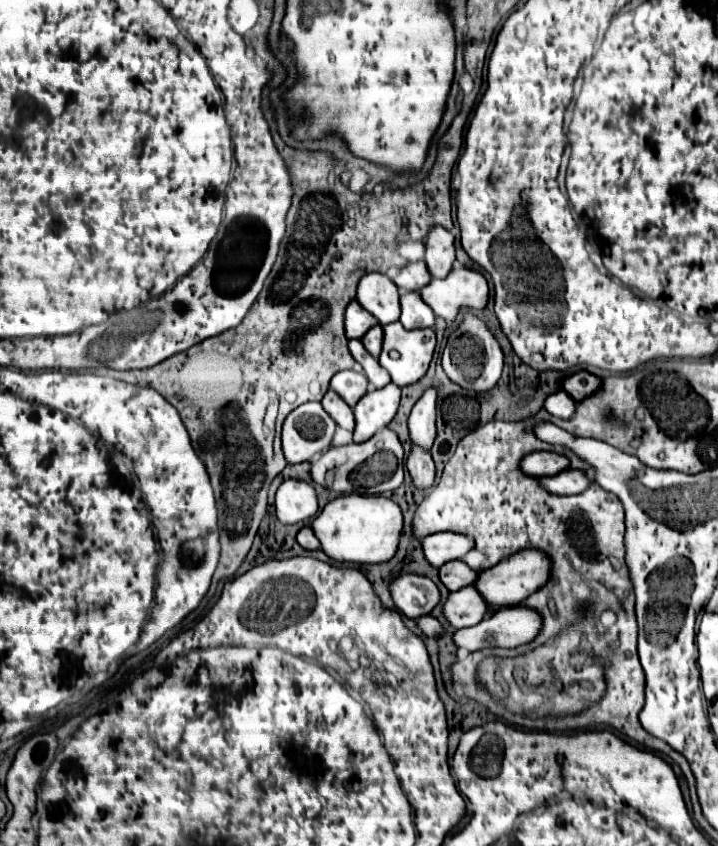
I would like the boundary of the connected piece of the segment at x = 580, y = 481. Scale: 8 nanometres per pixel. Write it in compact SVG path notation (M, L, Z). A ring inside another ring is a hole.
M563 470L563 472L555 474L555 476L539 478L539 486L543 490L547 490L549 494L567 496L567 494L583 492L589 486L589 478L581 470Z

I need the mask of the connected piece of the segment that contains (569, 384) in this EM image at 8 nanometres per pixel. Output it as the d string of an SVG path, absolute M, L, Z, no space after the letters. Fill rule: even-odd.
M579 370L579 372L563 378L561 386L563 386L563 390L565 390L575 402L581 402L583 398L587 398L589 394L593 394L595 390L599 390L601 380L599 380L597 376L593 376L593 374L589 374L589 372L585 372L585 370Z

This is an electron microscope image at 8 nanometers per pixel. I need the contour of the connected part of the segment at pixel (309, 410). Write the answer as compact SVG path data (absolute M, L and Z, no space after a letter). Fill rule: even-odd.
M321 402L301 404L283 422L281 442L287 464L311 460L317 452L327 450L331 446L335 428L335 420L329 418Z

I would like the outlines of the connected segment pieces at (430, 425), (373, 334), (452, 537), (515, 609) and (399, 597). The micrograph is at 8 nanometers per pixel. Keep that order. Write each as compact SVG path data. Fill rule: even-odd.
M429 386L409 416L409 434L411 442L423 448L431 448L435 440L435 406L437 406L437 390Z
M379 324L373 326L373 328L361 338L361 342L365 344L367 352L377 358L379 352L381 352L381 344L383 344L383 330L381 330L381 326L379 326Z
M439 532L439 534L425 536L421 540L421 546L427 562L439 568L449 560L457 560L463 554L467 554L473 548L473 540L455 532Z
M509 606L509 608L497 610L489 618L483 618L479 624L475 624L471 628L457 630L453 634L453 644L457 648L469 650L469 652L475 652L475 650L481 650L481 648L493 648L493 646L515 648L519 644L531 642L537 636L539 630L541 630L541 618L539 618L539 614L535 614L535 610L529 610L529 608L523 608L523 606Z
M401 574L393 578L389 592L395 608L407 618L425 616L439 602L437 586L427 576L419 574Z

